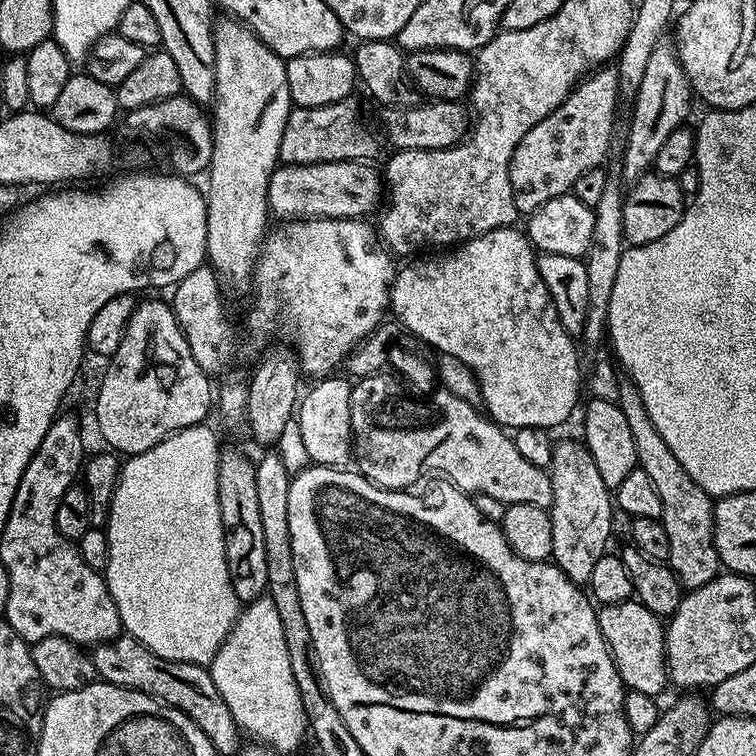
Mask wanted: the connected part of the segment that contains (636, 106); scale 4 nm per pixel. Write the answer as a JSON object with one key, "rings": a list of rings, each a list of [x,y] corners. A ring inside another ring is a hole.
{"rings":[[[668,38],[660,40],[658,46],[654,46],[654,54],[650,54],[648,59],[642,86],[638,86],[631,101],[632,121],[628,124],[628,137],[624,140],[624,162],[619,173],[625,181],[635,182],[649,175],[658,158],[658,149],[665,144],[666,138],[670,138],[670,134],[674,134],[674,130],[687,121],[684,119],[692,108],[692,100],[694,93],[680,59],[676,57],[675,43]]]}

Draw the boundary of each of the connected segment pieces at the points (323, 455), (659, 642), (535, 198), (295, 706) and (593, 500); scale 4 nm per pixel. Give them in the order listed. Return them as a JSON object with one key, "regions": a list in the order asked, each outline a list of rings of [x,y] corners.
{"regions":[[[[333,374],[315,381],[312,389],[303,393],[298,404],[298,419],[303,445],[312,464],[344,466],[353,455],[352,423],[350,422],[350,394],[352,384],[343,375]]],[[[633,598],[621,604],[605,604],[599,609],[600,629],[608,643],[614,666],[622,678],[625,689],[638,694],[661,695],[664,687],[669,687],[668,659],[664,645],[665,625],[661,617],[655,616],[639,600]]],[[[601,66],[585,76],[551,114],[542,118],[538,126],[526,133],[510,158],[510,186],[517,213],[530,214],[550,198],[571,193],[574,182],[578,182],[578,178],[582,178],[586,170],[594,170],[605,163],[604,159],[612,148],[612,131],[616,128],[616,103],[619,100],[622,100],[622,93],[617,69],[612,66]]],[[[267,598],[253,600],[236,617],[230,634],[222,642],[212,659],[210,671],[214,678],[214,686],[218,686],[218,694],[222,694],[222,702],[230,706],[230,714],[234,714],[234,722],[241,733],[248,732],[253,741],[272,749],[273,753],[296,752],[300,748],[300,739],[308,732],[308,719],[302,706],[302,698],[298,694],[298,682],[294,682],[294,674],[290,666],[290,650],[286,646],[286,634],[282,630],[282,618],[278,618],[278,610],[274,610],[274,602]]],[[[557,439],[552,446],[552,489],[554,498],[550,515],[552,518],[551,563],[557,564],[575,584],[587,585],[594,565],[605,556],[608,539],[612,536],[612,512],[614,496],[602,482],[594,458],[590,458],[588,447],[579,439]]]]}

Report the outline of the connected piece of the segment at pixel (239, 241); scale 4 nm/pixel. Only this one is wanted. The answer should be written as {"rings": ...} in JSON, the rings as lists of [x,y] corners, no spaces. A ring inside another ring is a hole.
{"rings":[[[220,19],[212,30],[216,94],[210,105],[214,119],[211,121],[212,161],[206,173],[206,260],[216,273],[221,293],[231,298],[247,292],[249,295],[253,287],[256,257],[270,221],[270,178],[281,163],[282,130],[286,130],[286,118],[294,105],[282,57],[269,50],[239,20]]]}

